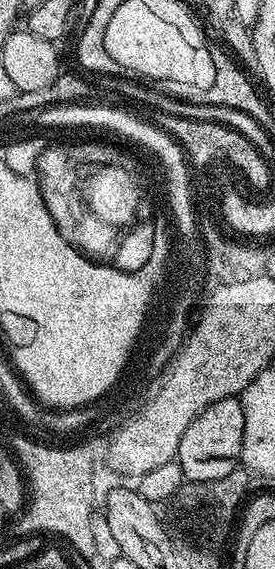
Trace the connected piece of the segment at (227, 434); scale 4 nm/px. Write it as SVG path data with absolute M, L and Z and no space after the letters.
M237 397L222 398L222 402L206 406L206 410L202 410L202 414L198 414L194 422L186 426L186 434L182 434L182 442L176 451L185 481L210 482L214 478L226 478L226 474L236 469L241 463L244 426L242 406Z

